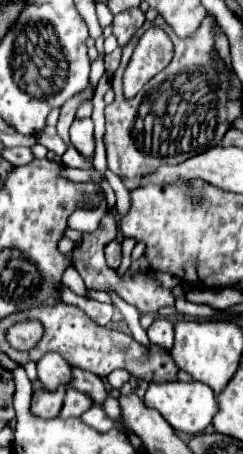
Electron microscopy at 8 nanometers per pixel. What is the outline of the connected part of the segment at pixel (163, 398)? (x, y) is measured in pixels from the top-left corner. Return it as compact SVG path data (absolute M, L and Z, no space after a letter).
M151 382L145 394L145 404L155 408L173 426L175 432L185 434L203 432L211 424L211 418L217 414L217 400L213 390L201 382Z

